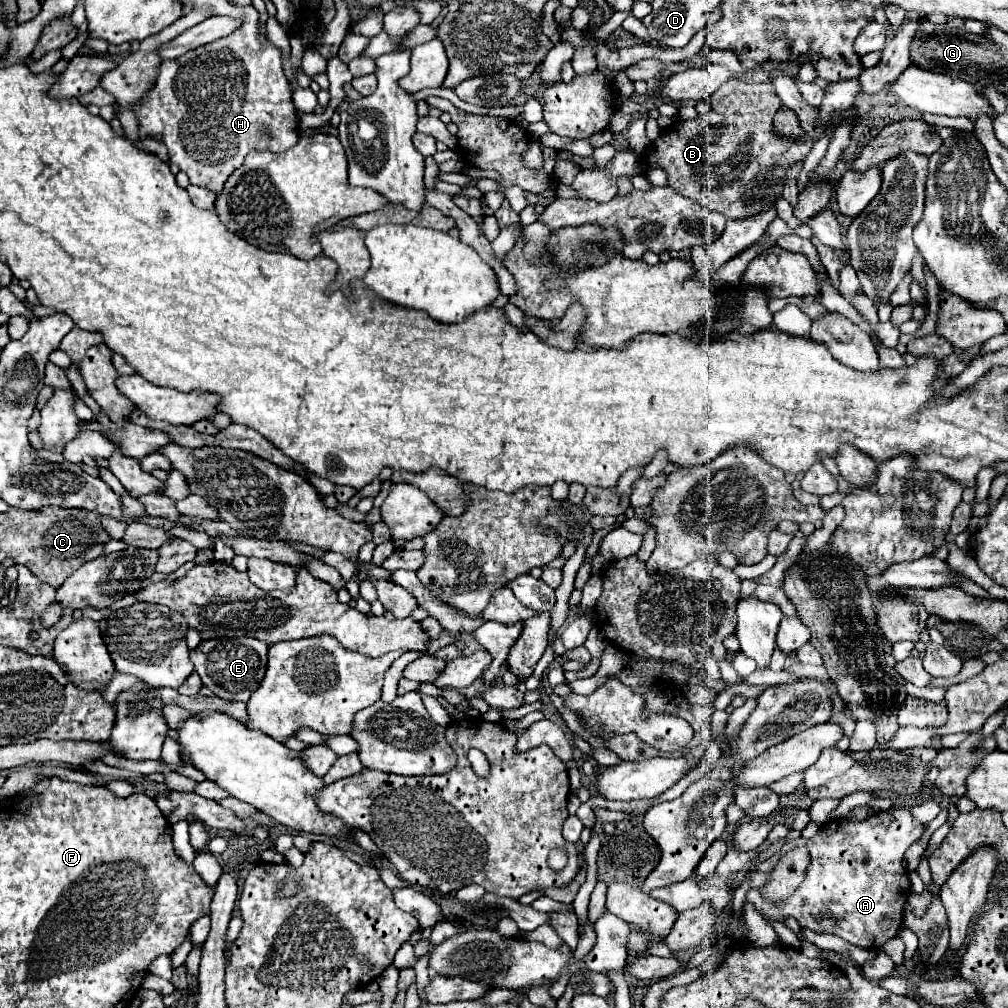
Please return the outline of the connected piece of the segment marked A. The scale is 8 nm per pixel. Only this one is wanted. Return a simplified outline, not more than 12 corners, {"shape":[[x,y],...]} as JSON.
{"shape":[[891,808],[825,822],[767,918],[879,950],[903,926],[925,826]]}

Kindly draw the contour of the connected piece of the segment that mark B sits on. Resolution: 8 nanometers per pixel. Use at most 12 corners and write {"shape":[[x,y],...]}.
{"shape":[[731,78],[639,168],[731,220],[813,148],[773,132],[773,84]]}

